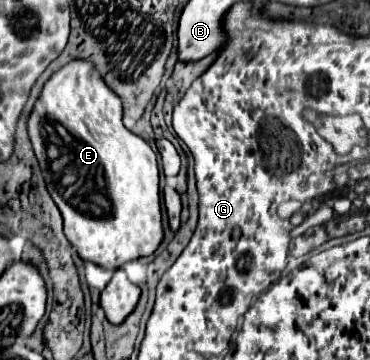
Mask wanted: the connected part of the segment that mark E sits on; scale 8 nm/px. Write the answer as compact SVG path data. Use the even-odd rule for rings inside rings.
M72 59L52 73L28 115L26 129L46 189L62 213L64 235L84 261L118 269L132 259L152 255L156 251L164 237L158 195L158 159L142 137L124 127L122 101L104 83L94 63L86 59Z

